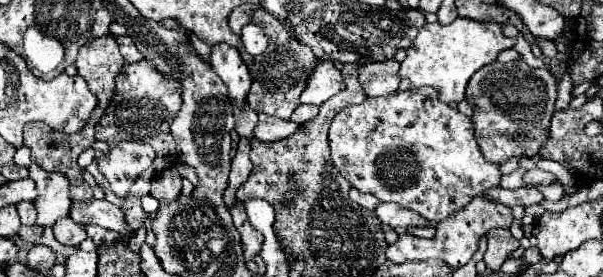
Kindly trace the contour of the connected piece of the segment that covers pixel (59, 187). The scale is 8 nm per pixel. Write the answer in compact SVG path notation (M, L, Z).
M31 163L29 177L37 183L37 225L53 225L57 219L69 215L69 179L59 173L49 173L45 169L39 169L39 165Z

